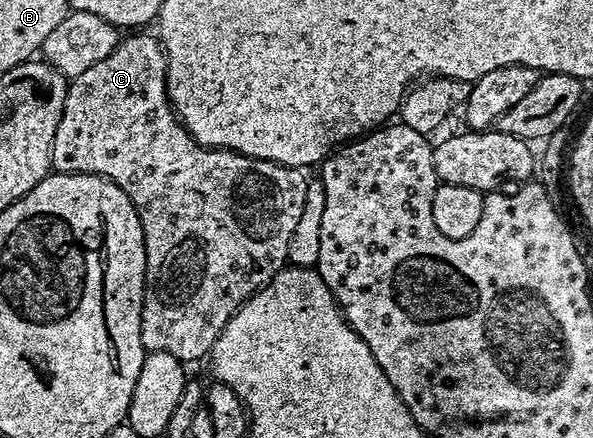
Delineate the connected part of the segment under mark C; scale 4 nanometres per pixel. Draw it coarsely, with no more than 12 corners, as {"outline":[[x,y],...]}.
{"outline":[[139,31],[67,86],[56,173],[145,243],[184,363],[288,264],[308,174],[197,143]]}

